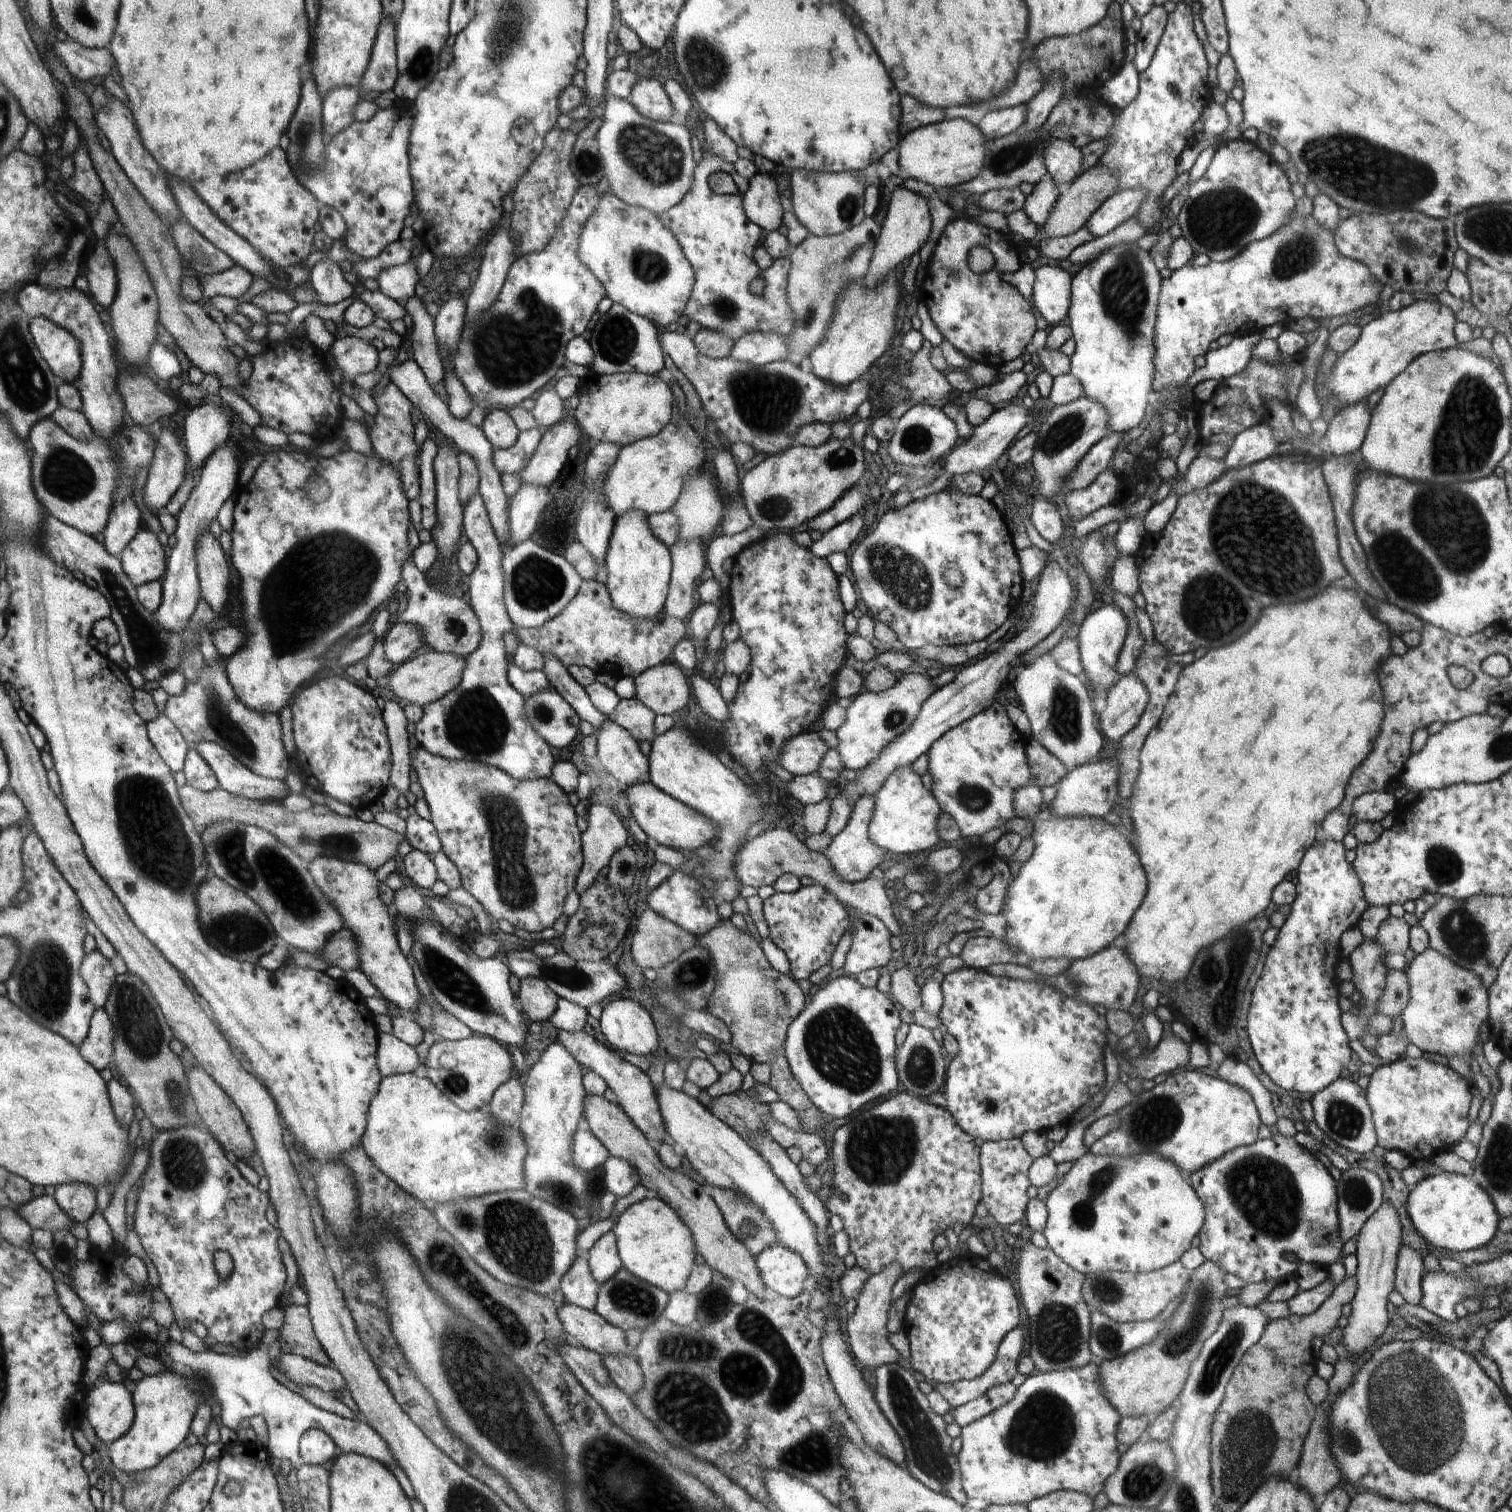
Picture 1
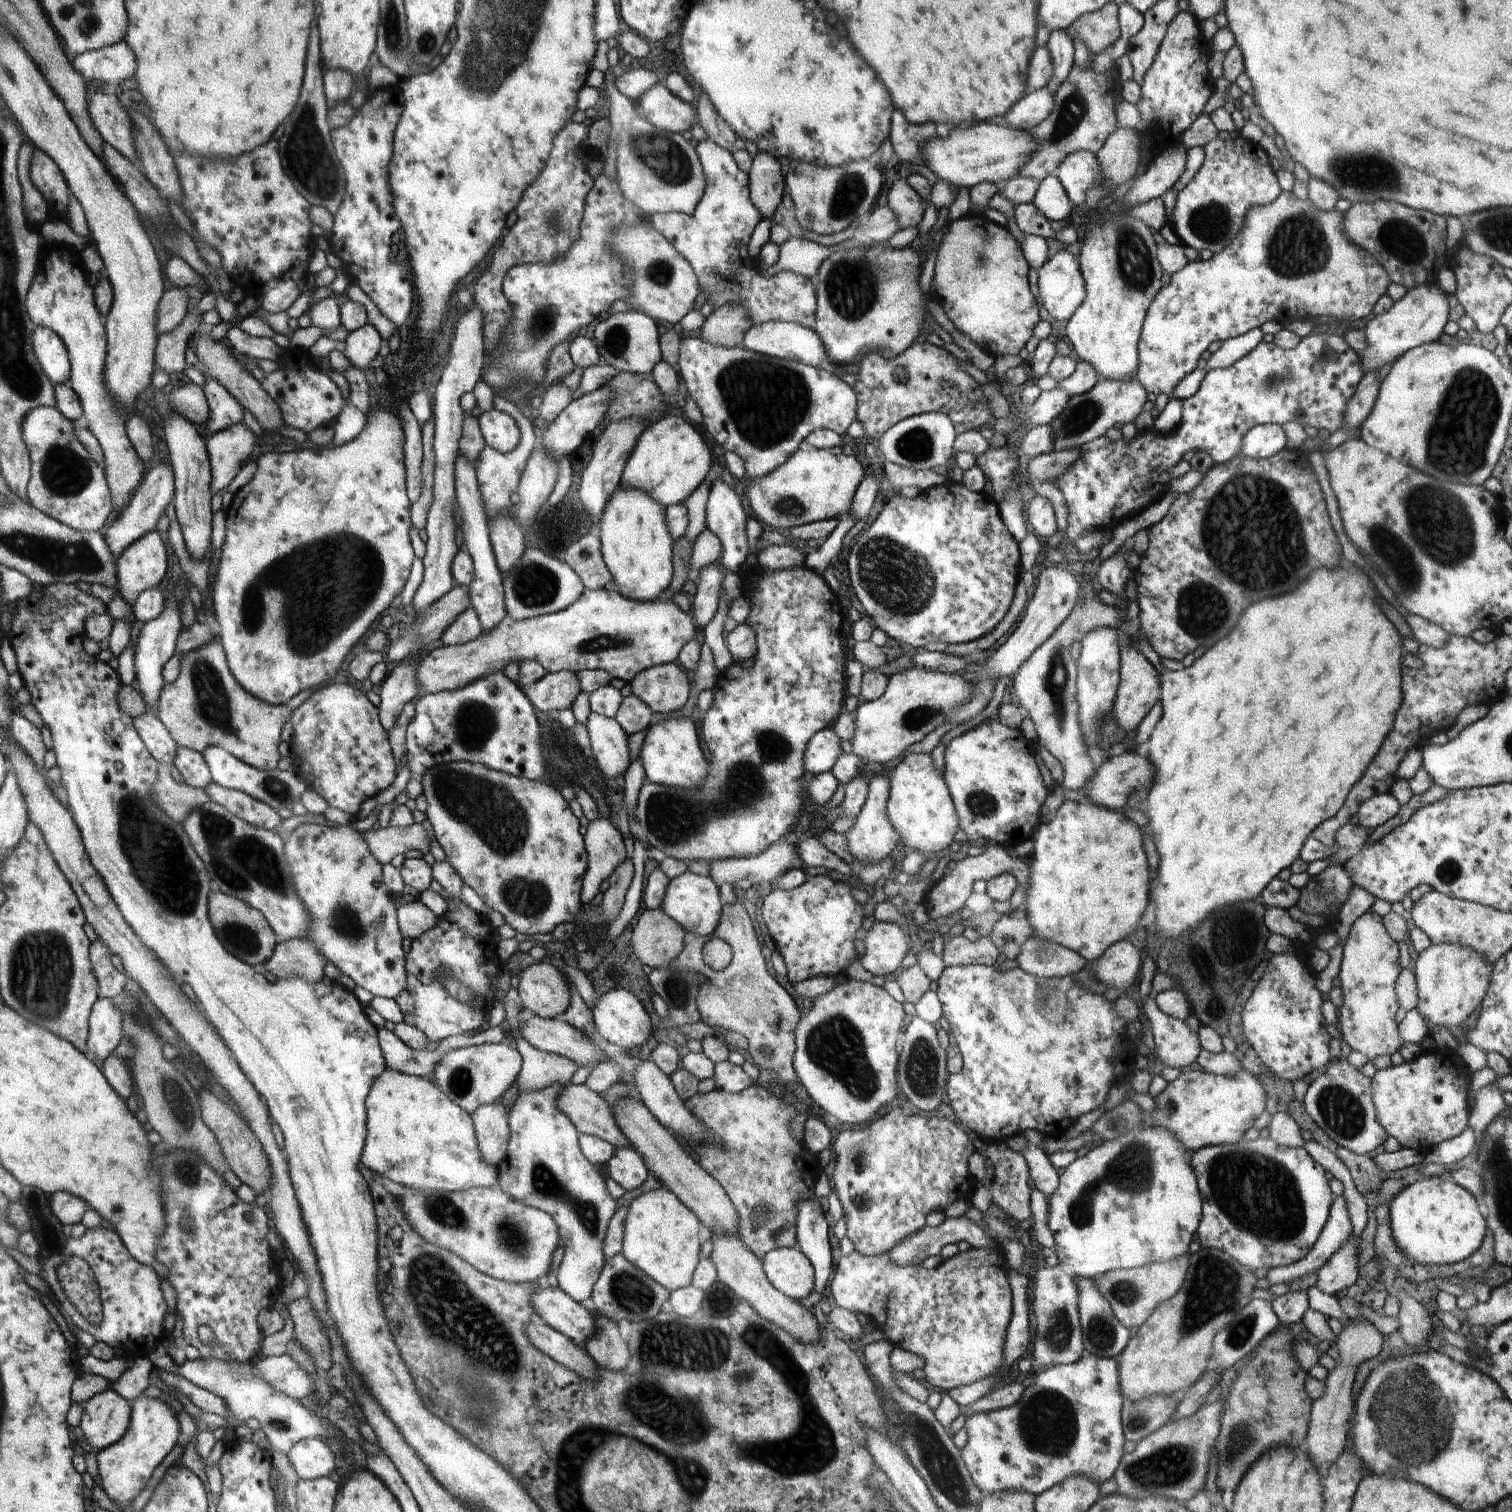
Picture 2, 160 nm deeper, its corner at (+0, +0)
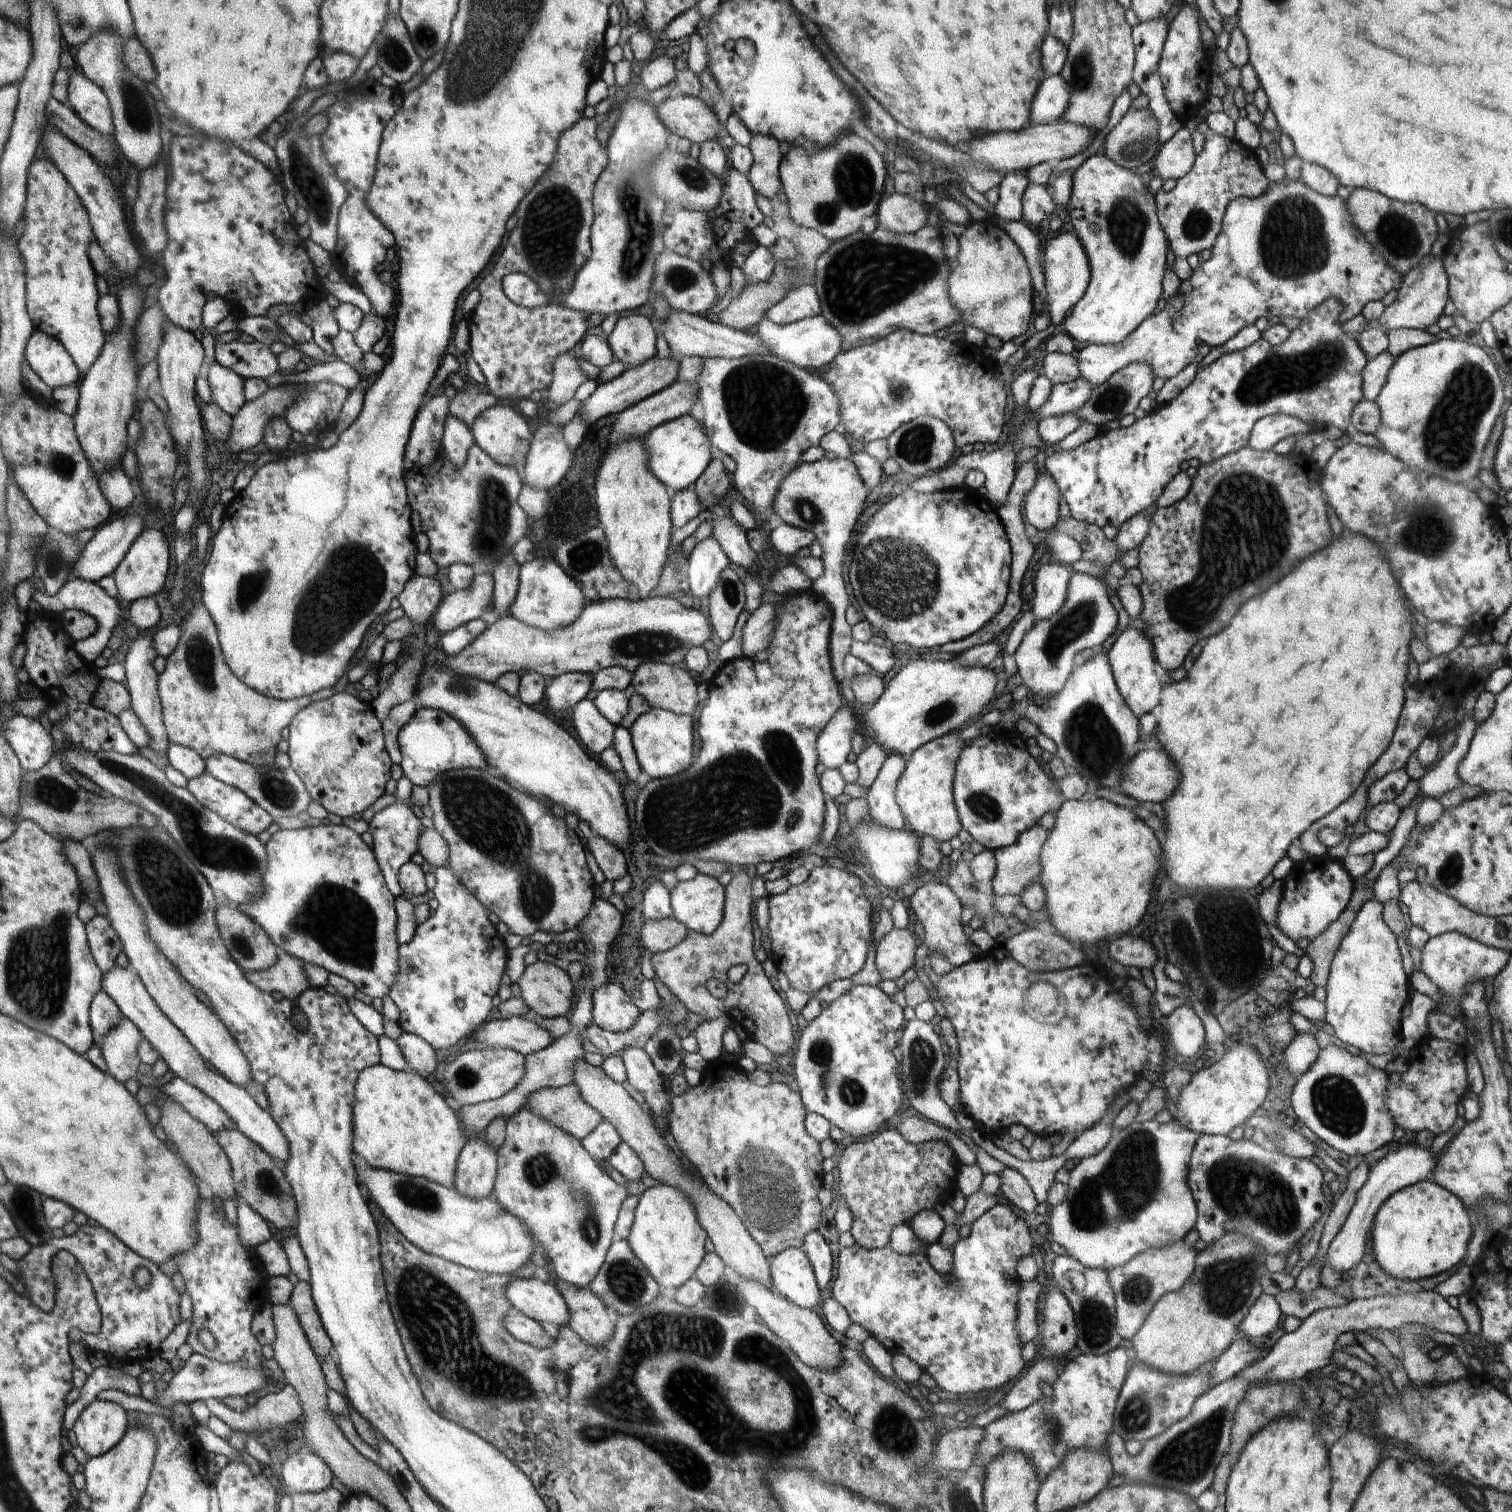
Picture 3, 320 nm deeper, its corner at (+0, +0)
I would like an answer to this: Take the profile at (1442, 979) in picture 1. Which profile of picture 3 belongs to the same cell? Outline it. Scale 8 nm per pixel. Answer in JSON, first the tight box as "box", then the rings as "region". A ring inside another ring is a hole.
{"box":[1421,932,1511,1003],"region":[[[1443,932],[1437,937],[1430,937],[1421,950],[1421,970],[1436,984],[1440,990],[1444,990],[1455,1002],[1459,1003],[1465,995],[1465,988],[1474,981],[1486,976],[1496,976],[1509,961],[1511,952],[1489,947],[1488,945],[1473,941],[1459,932]]]}

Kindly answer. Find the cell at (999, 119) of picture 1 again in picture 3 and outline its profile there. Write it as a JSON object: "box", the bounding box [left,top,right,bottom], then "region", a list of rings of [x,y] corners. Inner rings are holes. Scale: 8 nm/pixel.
{"box":[1031,75,1070,125],"region":[[[1060,75],[1045,78],[1037,90],[1031,108],[1031,122],[1045,125],[1060,121],[1069,105],[1070,93]]]}

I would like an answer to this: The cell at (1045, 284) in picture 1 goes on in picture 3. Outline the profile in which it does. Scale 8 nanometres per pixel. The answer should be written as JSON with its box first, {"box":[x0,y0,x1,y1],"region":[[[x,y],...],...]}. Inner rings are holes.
{"box":[1043,232,1091,326],"region":[[[1057,232],[1047,244],[1044,251],[1043,273],[1051,322],[1055,326],[1060,326],[1065,321],[1068,310],[1084,296],[1091,279],[1090,269],[1086,251],[1075,232]]]}

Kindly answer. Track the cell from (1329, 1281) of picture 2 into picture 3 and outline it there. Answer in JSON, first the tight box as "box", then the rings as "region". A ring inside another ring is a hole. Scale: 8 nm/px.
{"box":[1327,1142,1436,1274],"region":[[[1417,1142],[1400,1145],[1397,1149],[1382,1157],[1372,1167],[1368,1167],[1368,1179],[1364,1185],[1356,1192],[1356,1199],[1339,1232],[1330,1242],[1327,1252],[1327,1263],[1341,1272],[1347,1274],[1350,1268],[1356,1268],[1361,1262],[1364,1250],[1366,1250],[1366,1238],[1374,1217],[1377,1215],[1383,1202],[1397,1190],[1416,1184],[1420,1181],[1428,1181],[1430,1174],[1434,1170],[1436,1160],[1432,1151]]]}

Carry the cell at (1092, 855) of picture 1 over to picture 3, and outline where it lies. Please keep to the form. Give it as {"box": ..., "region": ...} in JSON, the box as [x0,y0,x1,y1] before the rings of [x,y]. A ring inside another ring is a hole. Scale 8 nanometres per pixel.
{"box":[1040,797,1163,959],"region":[[[1098,797],[1093,801],[1066,799],[1054,814],[1055,823],[1042,846],[1040,883],[1046,895],[1045,907],[1052,924],[1066,940],[1083,948],[1086,958],[1098,959],[1094,944],[1106,936],[1126,935],[1146,914],[1152,898],[1154,878],[1159,873],[1157,864],[1163,855],[1161,842],[1151,828],[1126,807]]]}

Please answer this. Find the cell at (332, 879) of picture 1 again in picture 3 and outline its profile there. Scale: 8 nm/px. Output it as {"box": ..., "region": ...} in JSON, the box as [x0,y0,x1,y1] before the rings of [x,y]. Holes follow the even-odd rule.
{"box":[237,823,400,1001],"region":[[[328,823],[301,829],[278,829],[265,844],[265,851],[266,868],[260,873],[264,894],[237,907],[269,934],[280,951],[346,978],[373,1001],[388,995],[400,972],[397,914],[394,896],[385,883],[373,849],[349,827]]]}

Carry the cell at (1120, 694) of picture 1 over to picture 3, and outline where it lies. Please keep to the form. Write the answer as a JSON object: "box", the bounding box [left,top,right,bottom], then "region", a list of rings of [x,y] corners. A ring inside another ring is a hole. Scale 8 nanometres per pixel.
{"box":[1107,626,1162,718],"region":[[[1128,626],[1110,648],[1107,659],[1109,660],[1117,689],[1126,701],[1128,708],[1137,718],[1150,713],[1160,702],[1162,685],[1162,680],[1155,673],[1157,662],[1153,656],[1151,640],[1142,631]]]}

